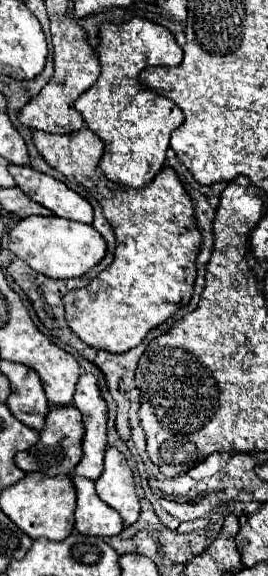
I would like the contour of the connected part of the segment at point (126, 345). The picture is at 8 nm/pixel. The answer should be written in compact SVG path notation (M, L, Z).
M87 127L69 135L33 131L33 141L53 169L91 191L101 203L117 237L113 263L99 273L91 285L63 297L65 319L85 345L109 353L125 353L137 347L153 327L167 321L177 309L191 301L197 275L195 259L203 241L191 197L171 167L163 167L155 179L141 189L121 187L109 181L99 169L105 145L101 137Z

